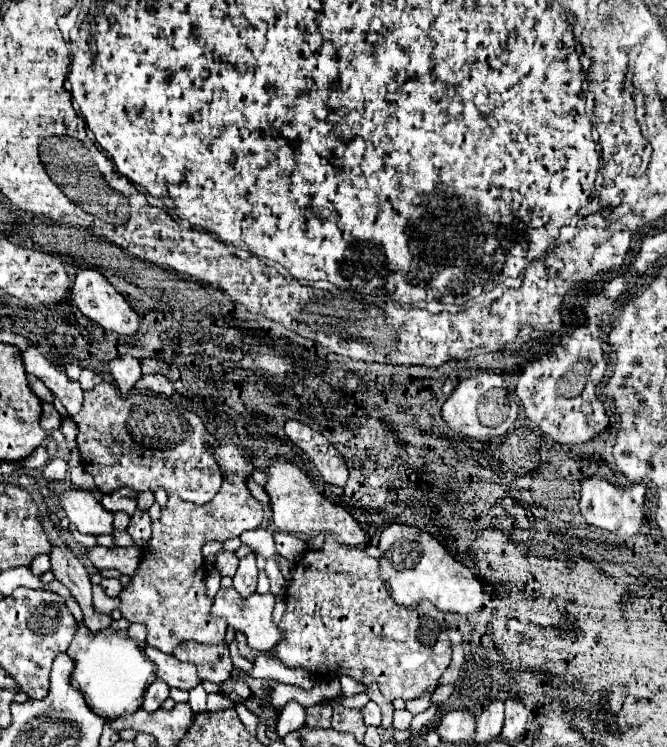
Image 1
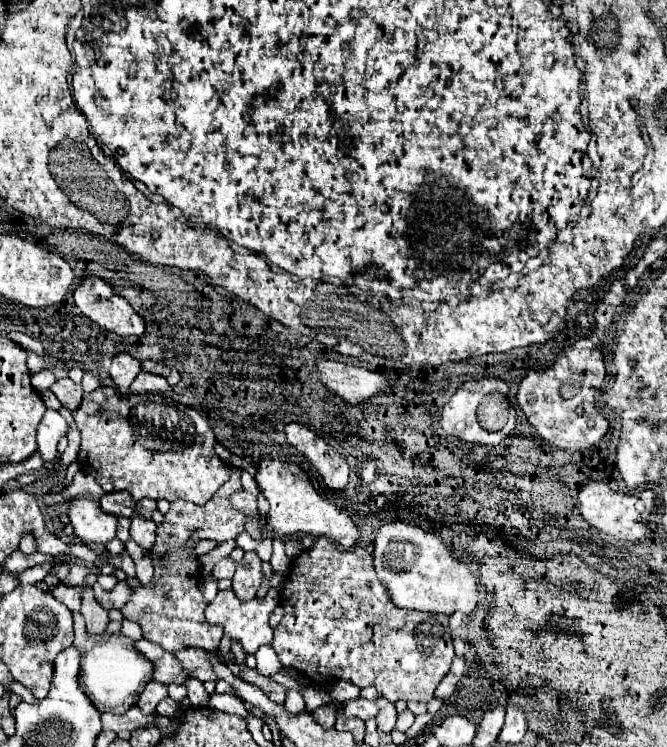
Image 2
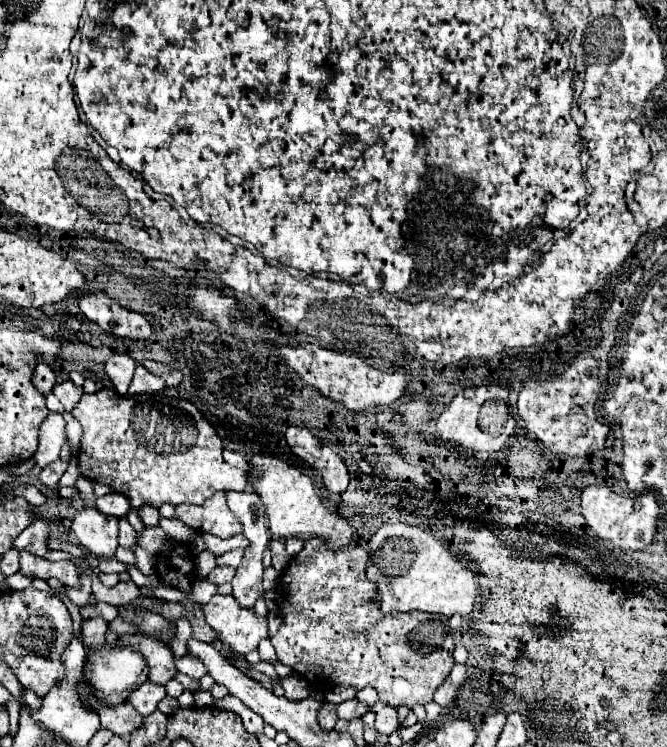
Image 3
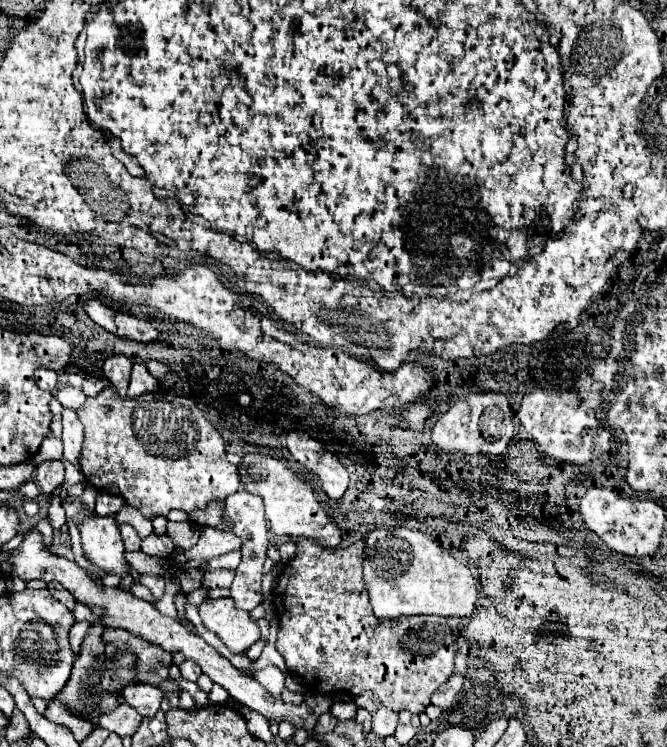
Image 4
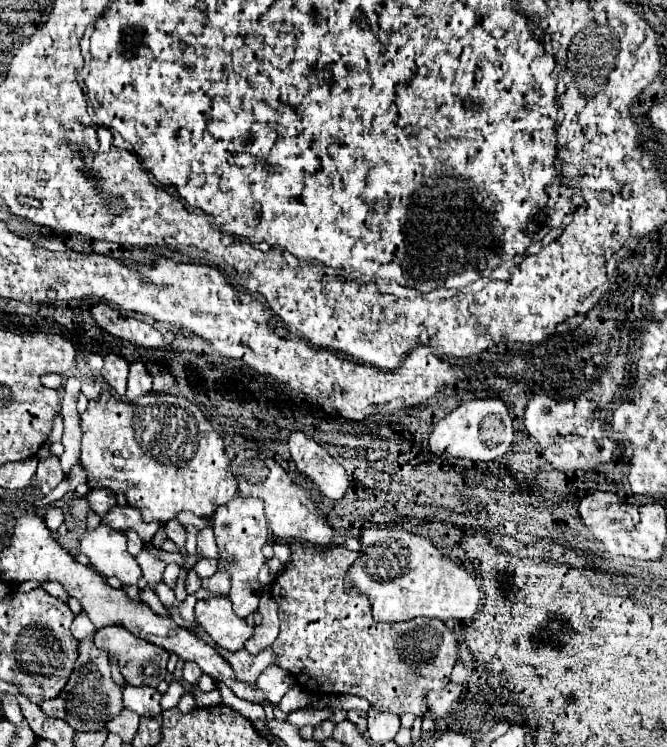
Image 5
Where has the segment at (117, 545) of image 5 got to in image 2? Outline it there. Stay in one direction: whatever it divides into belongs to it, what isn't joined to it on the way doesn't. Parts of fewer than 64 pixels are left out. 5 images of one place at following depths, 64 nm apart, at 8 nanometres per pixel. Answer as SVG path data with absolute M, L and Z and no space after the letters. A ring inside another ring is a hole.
M88 494L76 496L76 498L70 500L68 518L70 518L70 524L74 526L74 534L80 540L84 540L84 542L92 540L92 542L98 542L98 544L106 544L108 540L112 540L116 536L116 518L110 516L110 514L106 514L106 512L102 512L102 508L98 506L98 502L92 496L88 496Z

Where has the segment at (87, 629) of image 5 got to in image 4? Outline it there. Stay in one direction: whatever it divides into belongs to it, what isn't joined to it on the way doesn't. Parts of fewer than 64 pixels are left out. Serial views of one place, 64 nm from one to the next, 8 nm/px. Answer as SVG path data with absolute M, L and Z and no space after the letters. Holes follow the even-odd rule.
M76 622L70 630L70 646L72 646L74 656L78 656L78 652L80 652L80 644L82 644L82 638L86 634L86 628L90 628L88 622Z

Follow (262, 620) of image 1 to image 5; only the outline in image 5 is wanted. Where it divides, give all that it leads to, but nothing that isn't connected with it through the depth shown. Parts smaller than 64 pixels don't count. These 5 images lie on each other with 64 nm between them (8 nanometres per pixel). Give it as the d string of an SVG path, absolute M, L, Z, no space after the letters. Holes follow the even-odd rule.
M228 596L200 600L196 604L196 622L228 652L242 650L246 640L254 636L254 626L248 626L244 618L234 614Z

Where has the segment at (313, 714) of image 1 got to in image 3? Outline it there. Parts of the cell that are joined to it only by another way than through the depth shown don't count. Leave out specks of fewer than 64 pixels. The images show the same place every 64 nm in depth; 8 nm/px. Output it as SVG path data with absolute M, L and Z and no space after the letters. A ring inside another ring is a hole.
M324 702L322 708L318 710L318 724L322 726L322 730L334 730L338 716L336 716L336 704Z

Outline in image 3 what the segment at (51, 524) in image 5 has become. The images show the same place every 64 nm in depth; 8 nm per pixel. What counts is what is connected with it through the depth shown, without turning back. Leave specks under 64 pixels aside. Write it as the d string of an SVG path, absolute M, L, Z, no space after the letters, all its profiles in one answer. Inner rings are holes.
M71 461L58 483L56 492L59 492L59 489L65 485L75 484L80 475L78 461Z

